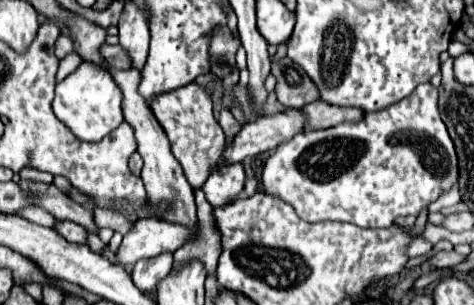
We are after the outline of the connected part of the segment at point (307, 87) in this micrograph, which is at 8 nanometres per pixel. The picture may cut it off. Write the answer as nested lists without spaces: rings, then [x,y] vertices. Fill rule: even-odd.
[[[288,56],[272,60],[272,76],[276,78],[276,96],[282,106],[300,110],[304,104],[318,100],[312,80]]]

